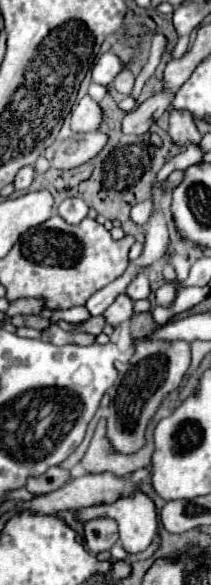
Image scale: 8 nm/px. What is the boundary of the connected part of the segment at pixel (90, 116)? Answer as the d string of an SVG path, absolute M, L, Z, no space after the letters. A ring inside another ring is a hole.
M83 96L79 104L71 110L71 130L73 132L99 130L101 122L103 122L103 110L95 100L91 100L91 96Z

